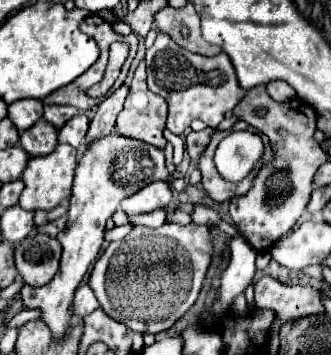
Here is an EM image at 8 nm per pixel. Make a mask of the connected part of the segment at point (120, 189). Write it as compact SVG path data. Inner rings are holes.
M108 135L100 141L94 141L80 157L80 165L76 169L74 185L72 185L72 199L68 209L68 223L62 233L58 233L58 241L62 245L62 261L60 271L54 279L42 287L28 287L24 285L20 295L28 309L40 309L42 321L54 331L54 337L64 337L72 315L72 297L76 287L80 285L82 277L86 275L92 261L96 261L102 241L104 241L104 227L108 217L114 215L116 207L124 197L134 195L138 189L152 181L168 181L179 193L186 189L184 178L174 179L164 163L164 151L142 141L132 141L122 135ZM120 181L126 181L120 183Z

